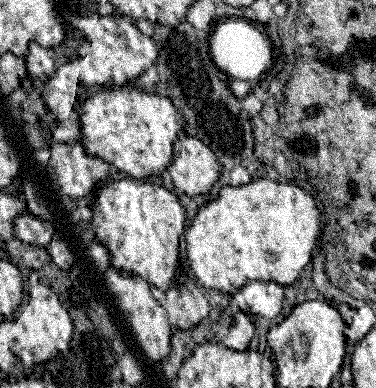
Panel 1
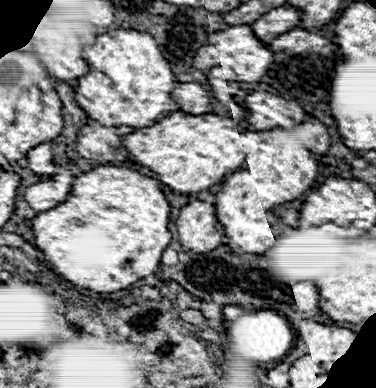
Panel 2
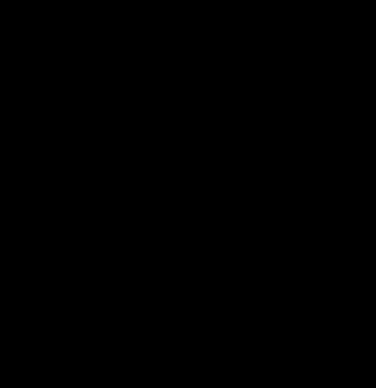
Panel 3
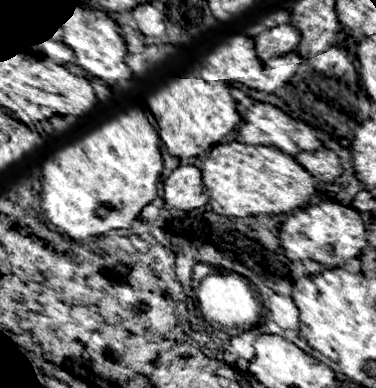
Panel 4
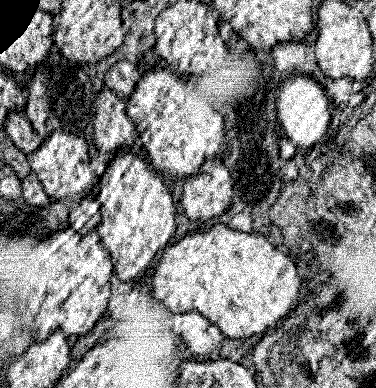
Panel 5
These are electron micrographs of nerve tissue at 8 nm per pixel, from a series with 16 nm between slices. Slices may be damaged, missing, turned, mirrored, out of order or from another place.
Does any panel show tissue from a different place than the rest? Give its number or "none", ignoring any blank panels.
none

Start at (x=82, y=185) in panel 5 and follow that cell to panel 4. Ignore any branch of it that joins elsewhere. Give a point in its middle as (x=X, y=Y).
(x=225, y=65)

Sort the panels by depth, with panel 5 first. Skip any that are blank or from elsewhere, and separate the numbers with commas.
5, 1, 2, 4

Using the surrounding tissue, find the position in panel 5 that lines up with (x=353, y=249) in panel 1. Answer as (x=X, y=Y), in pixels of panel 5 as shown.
(x=302, y=351)

